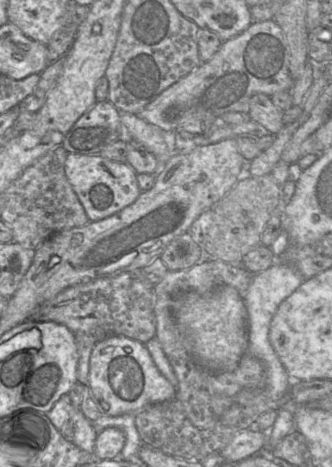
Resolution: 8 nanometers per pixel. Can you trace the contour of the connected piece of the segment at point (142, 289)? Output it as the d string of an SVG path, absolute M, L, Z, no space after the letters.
M135 269L70 286L42 303L29 320L56 322L73 333L78 352L77 382L87 386L90 357L96 344L114 336L124 336L145 344L156 336L154 306L154 285L142 269Z

